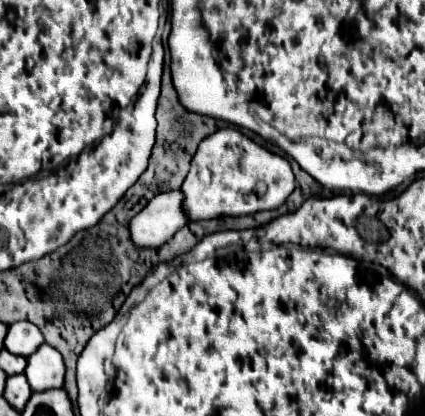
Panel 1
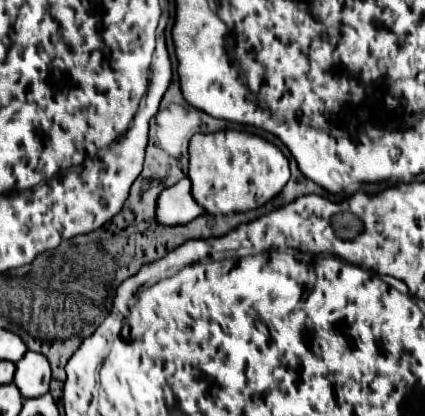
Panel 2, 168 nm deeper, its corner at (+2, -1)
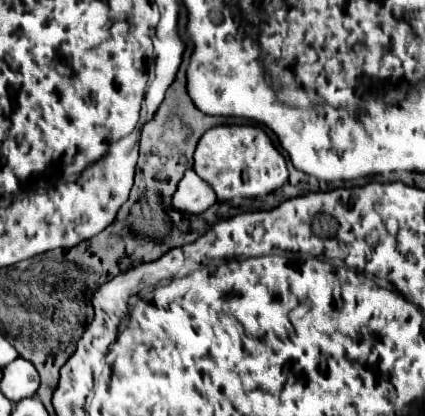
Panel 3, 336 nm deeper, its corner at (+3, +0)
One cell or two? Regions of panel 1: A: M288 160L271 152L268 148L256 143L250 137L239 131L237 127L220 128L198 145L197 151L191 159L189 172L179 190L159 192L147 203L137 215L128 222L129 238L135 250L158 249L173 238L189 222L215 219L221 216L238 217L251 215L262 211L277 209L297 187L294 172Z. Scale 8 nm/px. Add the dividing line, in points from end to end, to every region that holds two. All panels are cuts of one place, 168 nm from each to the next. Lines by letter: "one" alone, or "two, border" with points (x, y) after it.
A: two, border (179, 190), (182, 194), (181, 209), (189, 221)

